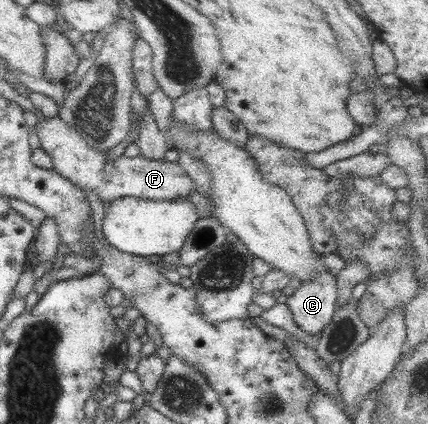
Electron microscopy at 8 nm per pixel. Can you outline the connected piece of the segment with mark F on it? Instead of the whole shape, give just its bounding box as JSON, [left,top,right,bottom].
[32,116,195,204]

